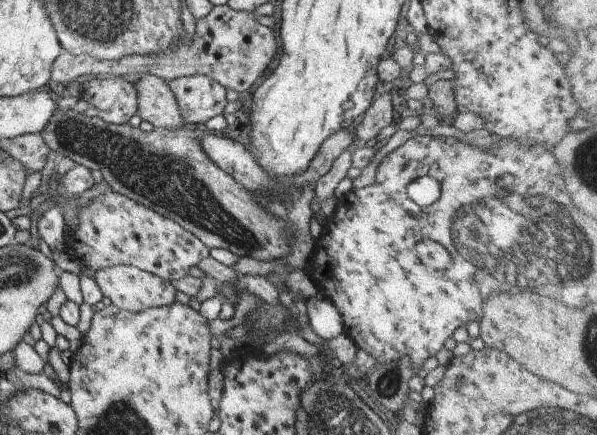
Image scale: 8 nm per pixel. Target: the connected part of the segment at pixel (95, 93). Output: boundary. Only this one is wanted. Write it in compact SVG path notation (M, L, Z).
M122 77L89 79L81 85L80 95L97 109L98 117L111 124L127 124L138 113L138 90Z

